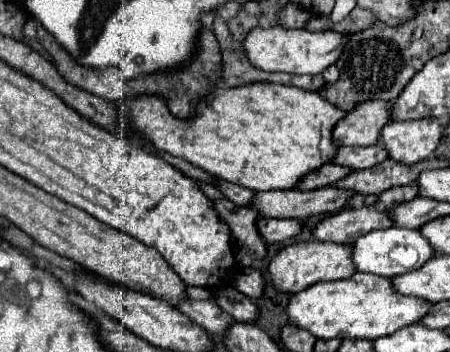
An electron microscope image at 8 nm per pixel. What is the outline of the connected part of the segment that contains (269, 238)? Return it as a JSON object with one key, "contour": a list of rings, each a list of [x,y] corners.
{"contour":[[[258,217],[258,233],[266,243],[274,243],[274,241],[284,241],[294,237],[296,233],[300,233],[302,223],[296,219],[266,219],[266,217]]]}

